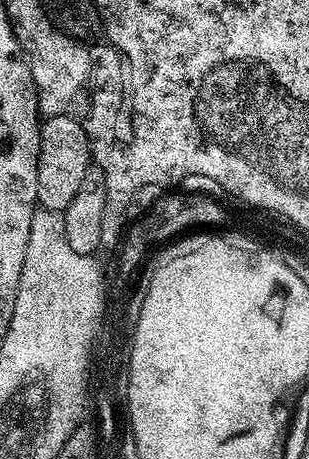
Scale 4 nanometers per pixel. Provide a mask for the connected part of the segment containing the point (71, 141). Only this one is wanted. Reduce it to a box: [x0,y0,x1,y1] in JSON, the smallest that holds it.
[36,115,92,211]

